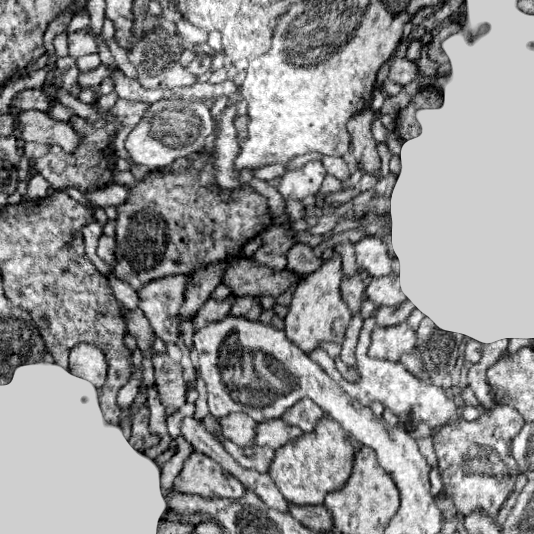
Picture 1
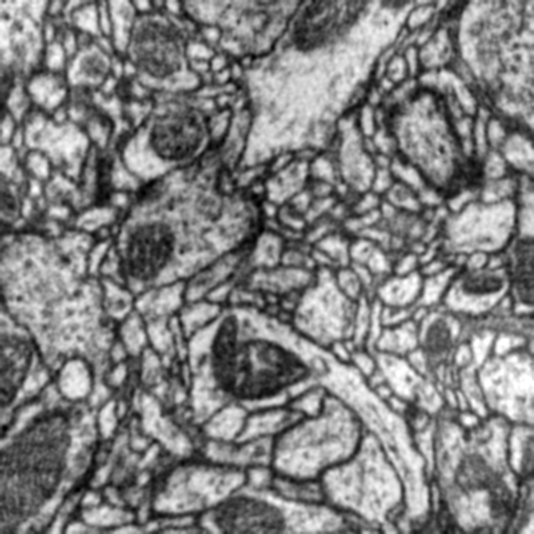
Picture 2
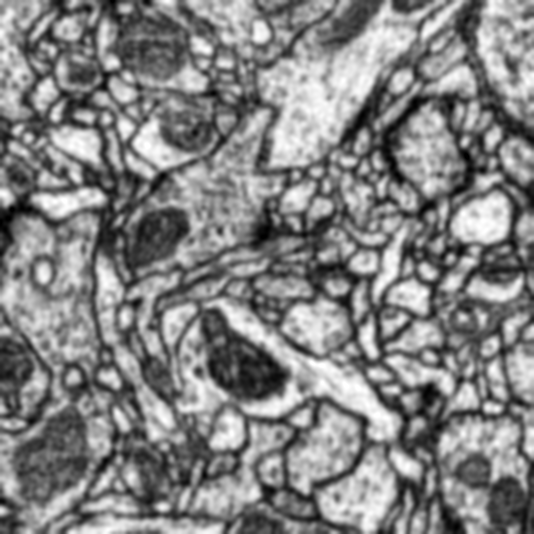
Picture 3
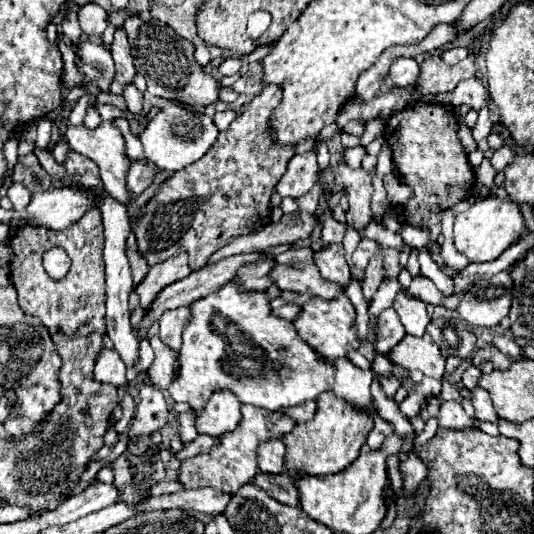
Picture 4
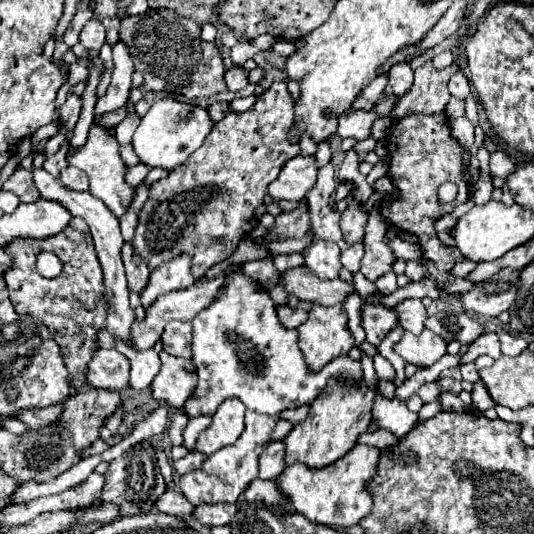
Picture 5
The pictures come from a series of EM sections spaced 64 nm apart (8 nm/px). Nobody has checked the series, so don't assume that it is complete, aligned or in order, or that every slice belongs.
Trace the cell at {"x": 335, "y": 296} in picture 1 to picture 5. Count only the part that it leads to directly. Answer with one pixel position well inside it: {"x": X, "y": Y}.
{"x": 325, "y": 335}

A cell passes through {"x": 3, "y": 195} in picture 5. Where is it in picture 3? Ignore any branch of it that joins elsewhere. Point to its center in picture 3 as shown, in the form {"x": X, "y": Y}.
{"x": 5, "y": 196}

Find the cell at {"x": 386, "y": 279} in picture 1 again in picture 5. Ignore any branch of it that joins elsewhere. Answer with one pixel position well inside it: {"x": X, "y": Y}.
{"x": 411, "y": 313}

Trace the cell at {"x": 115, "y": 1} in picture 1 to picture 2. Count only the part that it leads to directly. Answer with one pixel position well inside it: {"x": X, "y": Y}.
{"x": 122, "y": 10}

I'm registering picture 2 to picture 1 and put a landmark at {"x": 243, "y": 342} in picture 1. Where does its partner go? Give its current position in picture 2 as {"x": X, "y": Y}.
{"x": 242, "y": 336}

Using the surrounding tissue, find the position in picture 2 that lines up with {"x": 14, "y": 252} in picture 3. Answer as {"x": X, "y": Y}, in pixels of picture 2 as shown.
{"x": 14, "y": 270}

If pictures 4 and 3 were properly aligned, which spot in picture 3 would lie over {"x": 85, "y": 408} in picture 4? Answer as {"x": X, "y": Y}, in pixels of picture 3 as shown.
{"x": 86, "y": 415}

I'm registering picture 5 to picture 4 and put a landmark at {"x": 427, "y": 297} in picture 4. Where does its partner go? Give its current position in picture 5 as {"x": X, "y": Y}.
{"x": 424, "y": 294}

